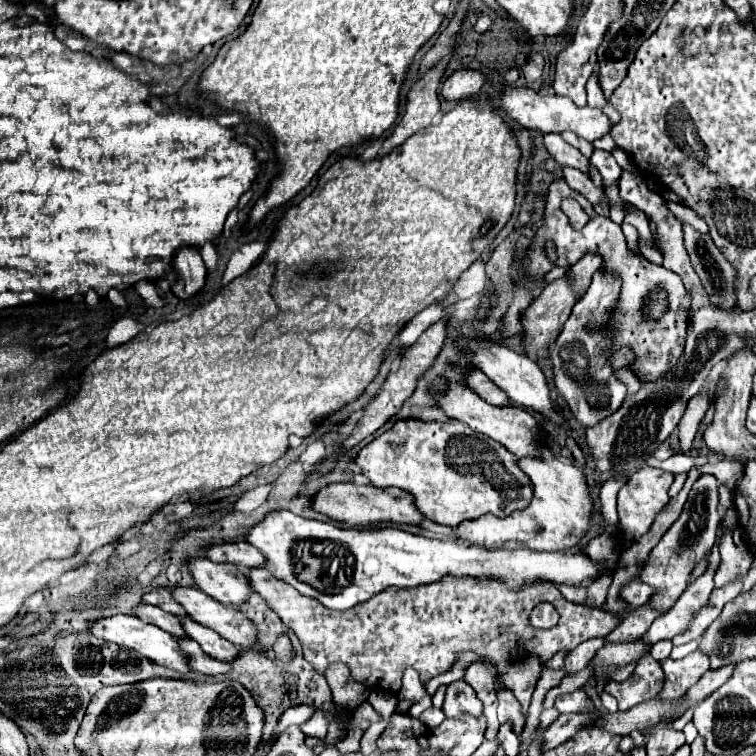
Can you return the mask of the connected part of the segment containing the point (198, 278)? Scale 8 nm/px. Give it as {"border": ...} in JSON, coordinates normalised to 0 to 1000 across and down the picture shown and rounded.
{"border":[[[257,325],[235,328],[235,333],[228,341],[228,357],[230,357],[228,386],[235,394],[249,394],[267,384],[272,370],[272,352],[267,347],[262,328]]]}

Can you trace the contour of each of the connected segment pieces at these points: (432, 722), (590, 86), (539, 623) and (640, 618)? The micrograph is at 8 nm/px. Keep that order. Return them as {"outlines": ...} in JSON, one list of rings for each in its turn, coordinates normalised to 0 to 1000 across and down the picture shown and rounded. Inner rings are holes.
{"outlines":[[[[570,934],[557,944],[554,951],[560,958],[563,958],[566,963],[573,963],[582,959],[589,950],[585,938]]],[[[786,93],[786,98],[780,101],[778,111],[775,111],[775,119],[778,119],[778,140],[780,143],[799,143],[804,138],[802,127],[799,127],[799,119],[794,119],[794,111],[791,111],[791,93]]],[[[714,796],[706,802],[701,812],[701,828],[712,833],[722,833],[730,831],[735,823],[738,823],[738,810],[728,796]]],[[[847,804],[847,807],[839,807],[833,810],[833,815],[817,825],[817,831],[812,831],[804,841],[807,847],[804,849],[833,849],[833,847],[841,847],[841,844],[849,844],[854,831],[860,831],[860,825],[865,823],[865,817],[870,817],[873,812],[862,804]]]]}

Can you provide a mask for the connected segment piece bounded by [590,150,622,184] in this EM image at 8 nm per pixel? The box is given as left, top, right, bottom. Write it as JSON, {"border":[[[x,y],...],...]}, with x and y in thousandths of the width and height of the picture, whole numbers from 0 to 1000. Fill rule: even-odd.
{"border":[[[786,198],[780,214],[786,214],[786,220],[794,225],[799,243],[810,243],[820,235],[823,222],[817,220],[817,214],[812,212],[812,206],[807,201],[796,201],[796,198]]]}

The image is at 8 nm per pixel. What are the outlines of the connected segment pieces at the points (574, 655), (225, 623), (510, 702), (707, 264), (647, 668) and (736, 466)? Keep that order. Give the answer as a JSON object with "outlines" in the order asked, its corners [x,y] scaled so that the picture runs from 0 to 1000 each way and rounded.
{"outlines":[[[[783,844],[775,847],[770,852],[765,852],[751,868],[749,868],[749,889],[759,892],[770,884],[775,884],[780,868],[786,868],[786,862],[791,862],[791,857],[796,857],[802,852],[802,844]]],[[[230,775],[225,778],[225,783],[230,794],[241,799],[241,804],[249,810],[251,817],[286,833],[288,839],[294,839],[294,844],[304,847],[312,854],[328,854],[328,857],[336,854],[339,831],[312,804],[291,799],[288,794],[283,794],[280,788],[270,786],[265,778],[257,775]]],[[[661,910],[661,913],[659,913],[657,925],[659,952],[661,952],[664,958],[675,952],[675,955],[677,955],[680,968],[683,968],[683,971],[688,971],[688,968],[690,968],[690,963],[693,963],[693,955],[696,955],[693,944],[690,944],[690,934],[688,934],[688,929],[685,929],[685,926],[680,923],[680,918],[677,918],[675,913],[669,913],[669,910]]],[[[905,296],[905,323],[918,357],[934,378],[934,386],[939,386],[939,397],[955,402],[955,407],[971,407],[971,354],[966,354],[966,347],[944,325],[939,312]]],[[[860,865],[849,868],[833,897],[815,902],[807,899],[799,915],[810,918],[817,927],[820,940],[829,940],[847,929],[847,921],[870,921],[878,907],[878,889],[873,876]]],[[[959,607],[948,612],[935,612],[925,622],[929,627],[944,628],[954,640],[970,649],[983,634],[985,620],[976,610]]]]}

